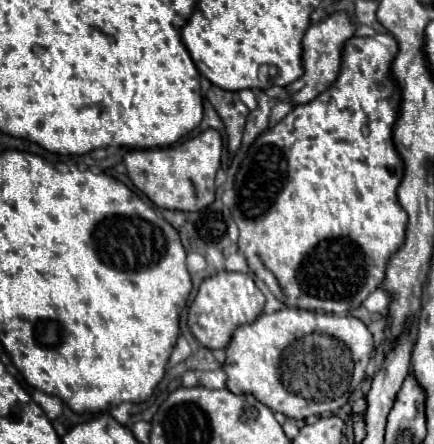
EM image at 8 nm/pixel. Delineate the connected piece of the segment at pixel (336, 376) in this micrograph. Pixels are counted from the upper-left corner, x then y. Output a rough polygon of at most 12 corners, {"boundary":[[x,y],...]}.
{"boundary":[[262,313],[224,373],[292,419],[332,413],[374,339],[352,317]]}

